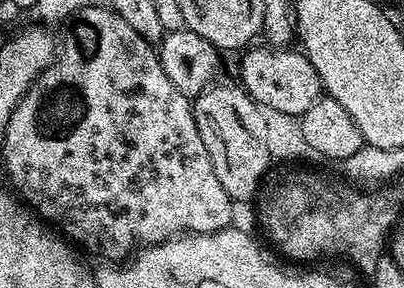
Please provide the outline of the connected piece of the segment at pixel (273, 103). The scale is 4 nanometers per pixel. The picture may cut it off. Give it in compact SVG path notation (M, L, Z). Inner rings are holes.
M250 46L240 53L239 84L262 109L300 118L307 110L311 110L311 106L315 106L315 102L321 100L323 95L321 79L304 51L296 47L293 49L293 46L257 47Z

